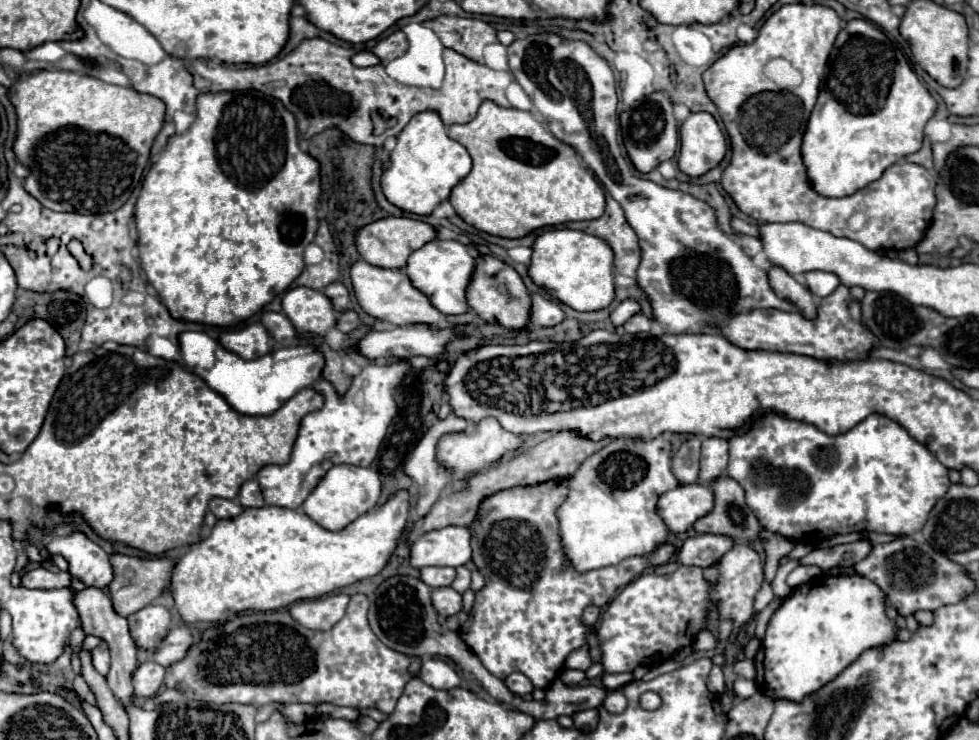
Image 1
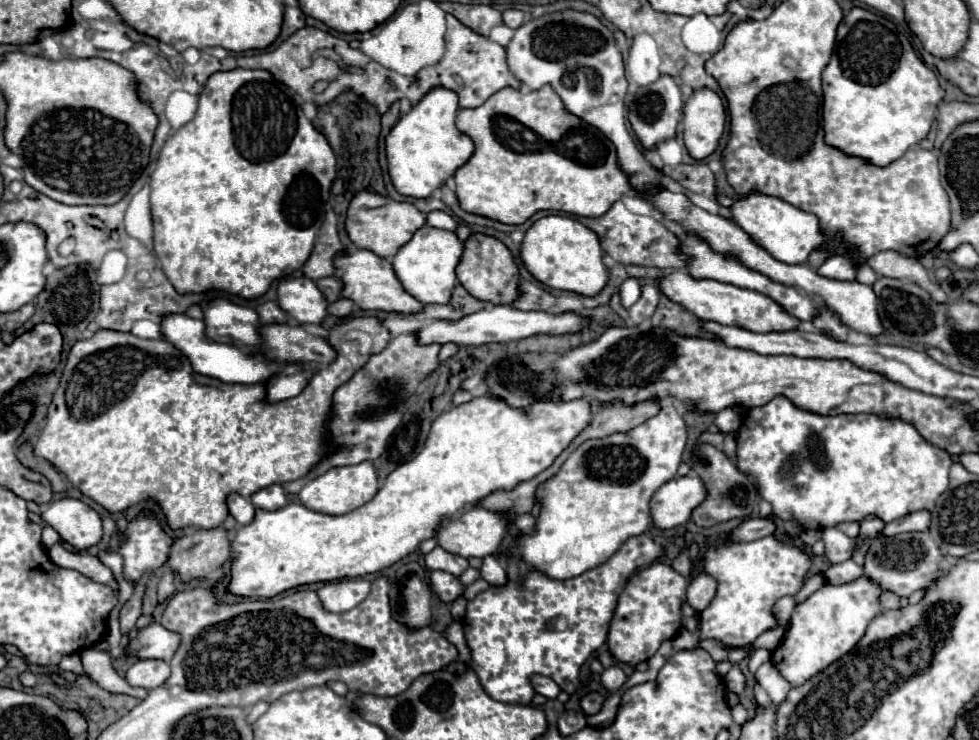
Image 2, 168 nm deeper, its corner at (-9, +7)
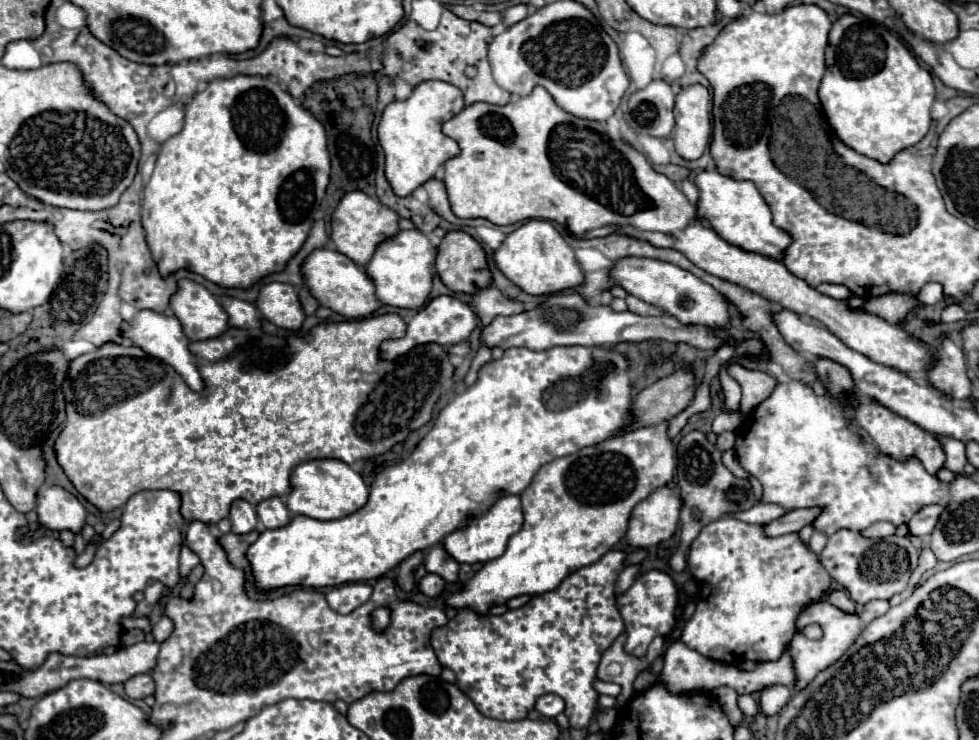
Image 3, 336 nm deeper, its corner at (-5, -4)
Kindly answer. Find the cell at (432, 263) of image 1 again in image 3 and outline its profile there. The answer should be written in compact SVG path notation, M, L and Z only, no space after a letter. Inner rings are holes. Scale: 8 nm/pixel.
M401 231L393 239L387 239L379 245L371 263L365 267L369 277L375 281L377 297L383 305L405 307L405 309L421 309L429 301L429 293L433 289L435 277L435 259L439 247L433 245L427 235L421 231Z

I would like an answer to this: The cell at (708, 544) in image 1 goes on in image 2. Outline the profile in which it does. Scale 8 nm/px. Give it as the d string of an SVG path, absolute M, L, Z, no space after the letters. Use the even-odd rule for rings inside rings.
M751 518L751 520L745 520L743 524L739 524L731 536L735 540L741 540L741 542L749 542L749 540L759 540L763 536L769 536L777 530L777 524L773 518Z

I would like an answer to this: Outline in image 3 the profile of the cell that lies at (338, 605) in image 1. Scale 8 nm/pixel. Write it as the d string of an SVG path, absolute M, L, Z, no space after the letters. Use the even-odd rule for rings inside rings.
M369 583L339 585L339 587L333 587L331 591L327 591L325 597L327 597L327 603L333 611L339 611L341 615L347 615L371 597L371 585Z

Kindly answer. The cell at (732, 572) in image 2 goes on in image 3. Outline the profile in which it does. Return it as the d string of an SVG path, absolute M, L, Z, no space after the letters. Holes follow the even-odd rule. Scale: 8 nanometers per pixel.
M733 517L711 521L701 529L691 543L687 567L699 587L699 597L695 601L697 609L681 633L681 641L701 655L729 665L741 661L743 655L755 661L777 659L795 633L799 609L807 601L819 601L831 587L831 577L797 533L769 539L763 535L763 525L749 525Z

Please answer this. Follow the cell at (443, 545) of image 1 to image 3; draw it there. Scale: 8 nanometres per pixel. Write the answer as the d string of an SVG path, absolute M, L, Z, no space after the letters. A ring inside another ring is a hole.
M503 495L497 499L497 503L487 513L473 519L471 525L449 533L443 539L443 547L457 563L469 563L469 565L487 563L487 561L503 555L503 551L507 547L507 539L511 535L515 535L515 531L519 531L521 525L523 525L523 509L521 509L519 495Z

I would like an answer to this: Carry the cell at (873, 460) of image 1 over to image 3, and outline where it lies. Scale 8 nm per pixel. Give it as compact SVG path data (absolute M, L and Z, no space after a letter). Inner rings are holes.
M795 379L779 383L775 391L741 423L735 441L735 453L739 465L763 485L763 503L777 503L785 511L823 507L823 515L815 519L813 529L825 533L827 537L839 529L863 531L877 521L889 521L899 527L909 523L909 519L921 507L939 503L941 481L927 473L919 459L907 459L899 463L897 459L883 455L839 403L827 395L817 395L809 385Z

